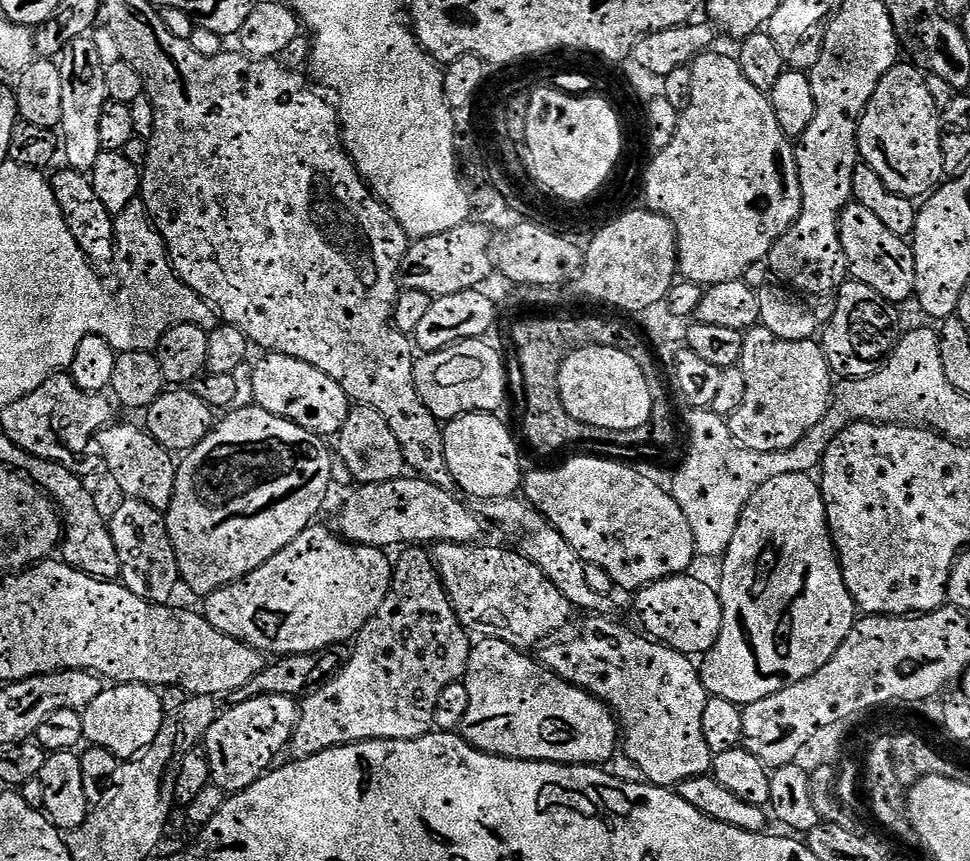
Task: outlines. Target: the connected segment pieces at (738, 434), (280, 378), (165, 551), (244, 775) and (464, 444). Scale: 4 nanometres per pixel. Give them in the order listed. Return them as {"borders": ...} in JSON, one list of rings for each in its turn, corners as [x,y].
{"borders":[[[[753,326],[744,332],[744,349],[738,365],[746,378],[746,398],[742,406],[728,420],[730,430],[742,446],[759,452],[787,452],[822,418],[834,399],[834,373],[828,365],[823,347],[815,339],[787,341],[778,338],[763,326]]],[[[269,352],[261,355],[256,369],[252,372],[252,396],[259,407],[278,418],[286,418],[302,430],[312,432],[316,436],[339,437],[344,430],[344,423],[350,411],[347,394],[322,370],[310,366],[310,362],[302,362],[298,358],[290,358],[286,354]]],[[[131,498],[123,501],[125,504],[117,510],[113,516],[110,516],[110,527],[114,546],[118,550],[120,559],[120,580],[125,588],[128,588],[138,598],[148,601],[153,606],[164,606],[169,603],[168,600],[176,592],[176,587],[181,587],[180,567],[176,561],[176,551],[172,545],[172,539],[168,533],[168,521],[165,513],[159,508],[151,508],[146,502],[133,500]]],[[[259,696],[241,704],[232,704],[229,709],[229,712],[221,711],[217,715],[210,730],[204,735],[202,748],[207,755],[208,765],[212,771],[211,783],[217,784],[224,794],[235,794],[245,792],[247,788],[254,786],[254,782],[263,778],[277,763],[276,755],[283,748],[287,749],[292,743],[292,736],[296,732],[296,724],[300,720],[302,708],[290,696]]],[[[468,412],[447,421],[442,428],[446,464],[453,485],[457,489],[460,487],[459,491],[465,497],[473,496],[479,502],[515,497],[524,483],[526,472],[520,469],[520,452],[516,449],[516,440],[500,418],[490,412]]]]}

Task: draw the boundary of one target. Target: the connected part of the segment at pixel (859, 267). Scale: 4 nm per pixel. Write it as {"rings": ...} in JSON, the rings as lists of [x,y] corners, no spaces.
{"rings":[[[855,202],[840,214],[840,241],[848,259],[848,270],[853,281],[870,286],[893,306],[903,300],[912,300],[916,294],[916,259],[909,241],[903,236],[890,234],[871,210]]]}

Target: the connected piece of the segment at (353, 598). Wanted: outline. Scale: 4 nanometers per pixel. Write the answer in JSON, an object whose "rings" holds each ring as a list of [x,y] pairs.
{"rings":[[[310,526],[298,538],[294,538],[294,542],[290,542],[290,546],[286,546],[278,554],[274,554],[274,558],[270,558],[270,562],[263,564],[258,570],[254,570],[244,579],[236,581],[235,584],[228,584],[225,588],[219,588],[216,592],[212,592],[204,601],[202,607],[202,615],[208,619],[210,626],[214,626],[214,630],[218,630],[223,636],[233,636],[236,640],[241,640],[243,644],[248,644],[261,654],[269,654],[273,652],[273,657],[283,658],[285,656],[304,656],[307,652],[323,652],[325,650],[335,649],[336,644],[344,644],[355,641],[360,635],[360,631],[370,622],[370,618],[374,616],[377,610],[382,606],[384,599],[388,596],[388,592],[392,588],[392,574],[394,571],[393,561],[387,560],[385,553],[379,548],[359,547],[348,540],[341,538],[337,533],[332,533],[328,528],[316,528]]]}

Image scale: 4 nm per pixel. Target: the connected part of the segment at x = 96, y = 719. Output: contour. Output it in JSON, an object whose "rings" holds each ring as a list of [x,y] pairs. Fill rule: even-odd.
{"rings":[[[116,684],[105,687],[94,702],[83,709],[84,740],[93,748],[105,748],[121,761],[145,753],[166,727],[164,702],[157,689],[146,684]]]}

